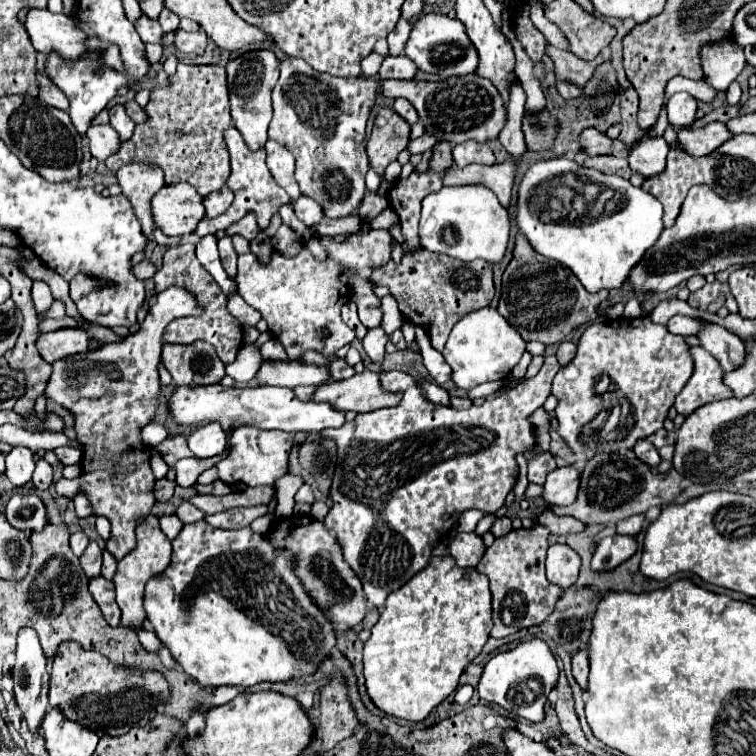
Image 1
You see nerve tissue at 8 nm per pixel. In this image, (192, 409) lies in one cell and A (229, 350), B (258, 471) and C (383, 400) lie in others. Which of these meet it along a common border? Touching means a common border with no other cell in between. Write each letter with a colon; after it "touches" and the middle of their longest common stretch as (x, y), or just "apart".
A: apart
B: touches (264, 429)
C: touches (328, 404)

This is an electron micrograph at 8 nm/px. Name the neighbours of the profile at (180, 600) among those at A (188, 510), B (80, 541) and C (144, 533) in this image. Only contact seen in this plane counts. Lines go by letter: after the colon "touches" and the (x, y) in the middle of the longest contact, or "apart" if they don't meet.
A: touches (194, 521)
B: apart
C: touches (153, 576)

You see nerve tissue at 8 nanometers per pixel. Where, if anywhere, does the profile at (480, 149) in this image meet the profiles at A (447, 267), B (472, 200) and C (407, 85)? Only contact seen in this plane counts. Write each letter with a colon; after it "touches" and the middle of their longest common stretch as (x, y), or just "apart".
A: apart
B: apart
C: touches (469, 140)

